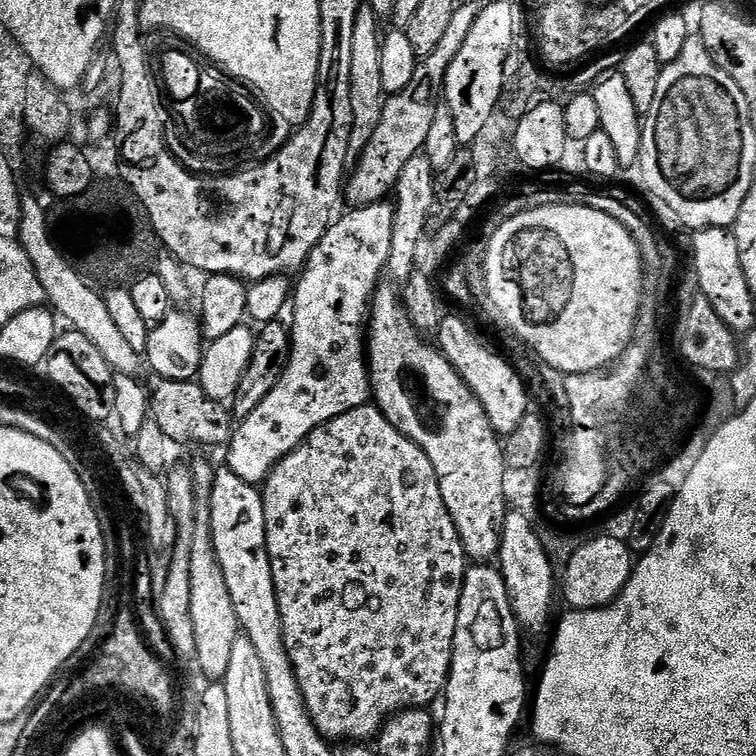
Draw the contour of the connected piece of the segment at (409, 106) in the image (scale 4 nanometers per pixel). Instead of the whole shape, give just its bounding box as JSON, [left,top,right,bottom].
[346,2,481,206]

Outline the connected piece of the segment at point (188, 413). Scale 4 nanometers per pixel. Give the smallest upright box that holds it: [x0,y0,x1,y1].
[146,375,234,446]

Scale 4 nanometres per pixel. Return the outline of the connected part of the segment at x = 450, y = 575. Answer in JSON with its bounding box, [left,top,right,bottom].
[262,402,466,742]

